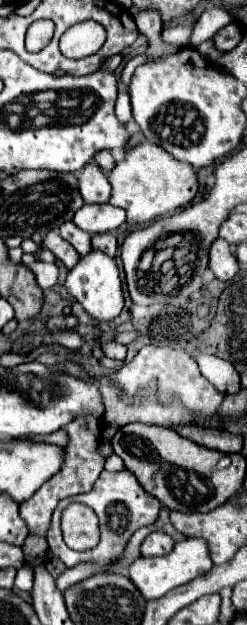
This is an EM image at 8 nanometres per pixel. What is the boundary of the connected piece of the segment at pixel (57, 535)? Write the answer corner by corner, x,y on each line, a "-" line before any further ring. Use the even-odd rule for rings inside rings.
102,471
102,475
98,477
98,481
94,483
92,491
88,493
82,493
82,495
76,495
76,497
68,497
68,499
62,499
52,515
52,523
48,527
48,533
46,533
46,539
48,539
48,549
66,565
66,567
74,567
78,563
96,563
96,565
102,565
102,567
108,567
110,563
114,563
126,549
128,545
128,539
132,537
132,533
140,527
148,527
148,525
154,525
156,519
158,519
158,511
160,511
160,501
156,501
152,495
148,495
138,479
130,473
130,471
120,471
120,473
108,473
108,471
-
68,503
84,503
88,505
90,509
94,509
94,513
98,515
98,521
100,521
100,543
92,549
92,551
72,551
70,547
66,547
64,539
62,539
62,532
60,527
60,513
64,511
64,507

